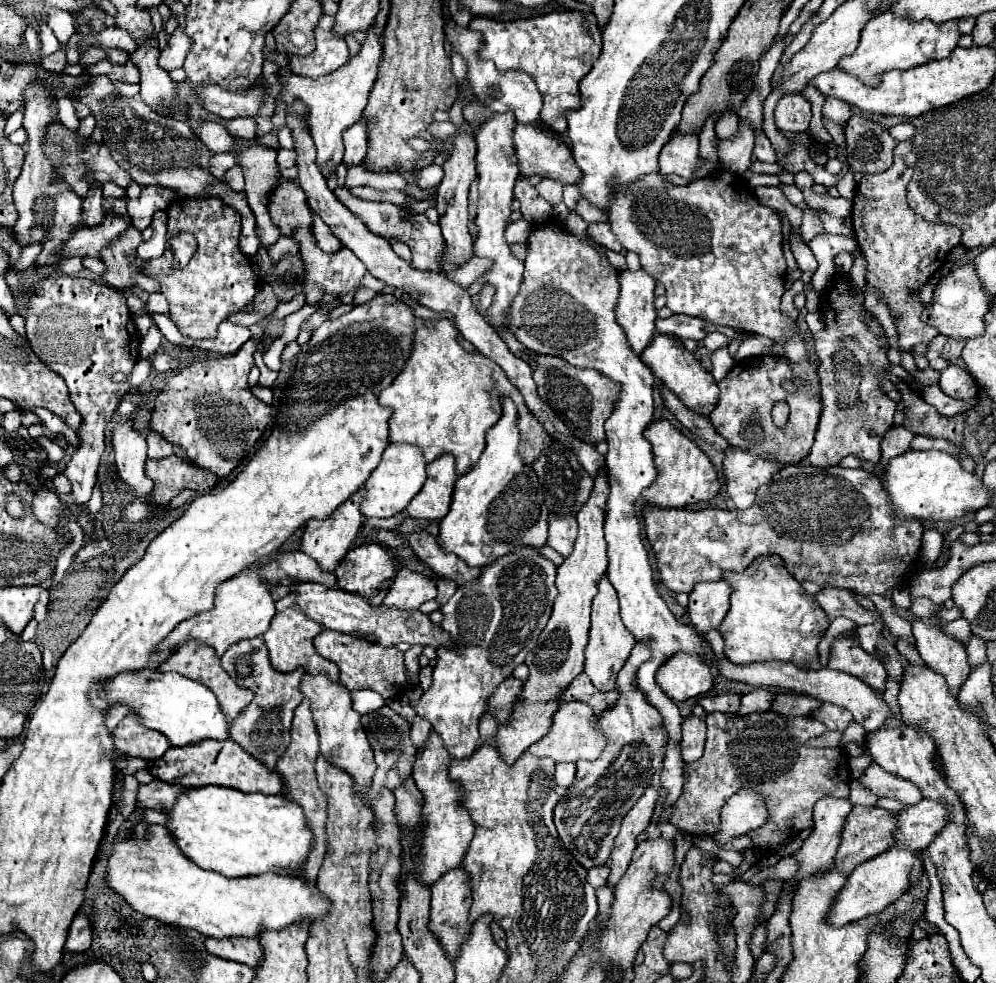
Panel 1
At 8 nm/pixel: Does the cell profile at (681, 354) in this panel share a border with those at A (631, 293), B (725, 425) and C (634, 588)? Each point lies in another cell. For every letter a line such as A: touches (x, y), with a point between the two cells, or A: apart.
A: touches (648, 344)
B: touches (718, 398)
C: touches (647, 365)

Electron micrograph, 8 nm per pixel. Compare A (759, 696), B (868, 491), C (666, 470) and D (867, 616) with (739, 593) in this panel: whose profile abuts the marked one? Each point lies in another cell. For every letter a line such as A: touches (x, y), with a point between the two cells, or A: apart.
A: apart
B: touches (765, 555)
C: apart
D: touches (822, 608)

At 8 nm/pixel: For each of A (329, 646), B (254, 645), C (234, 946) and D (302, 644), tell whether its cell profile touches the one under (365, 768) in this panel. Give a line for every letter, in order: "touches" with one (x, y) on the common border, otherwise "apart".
A: touches (343, 686)
B: touches (299, 688)
C: apart
D: touches (322, 673)

